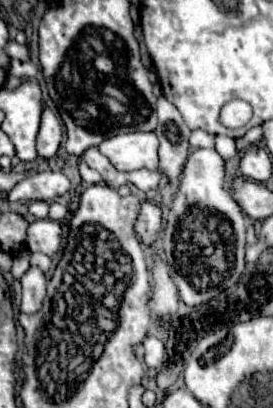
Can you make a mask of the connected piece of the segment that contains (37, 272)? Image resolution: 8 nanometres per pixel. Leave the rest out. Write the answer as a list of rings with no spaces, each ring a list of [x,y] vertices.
[[[30,266],[28,272],[20,278],[22,286],[22,304],[20,310],[26,314],[34,314],[40,310],[44,294],[46,294],[46,276],[38,266]]]

